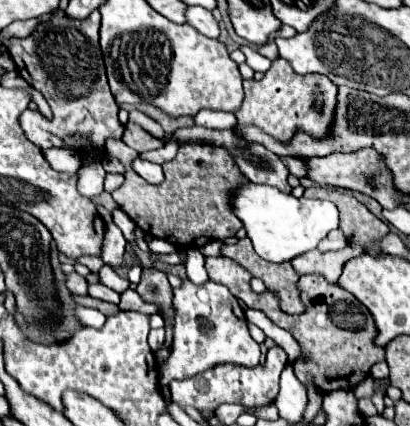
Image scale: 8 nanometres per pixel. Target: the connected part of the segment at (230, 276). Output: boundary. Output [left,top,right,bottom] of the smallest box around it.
[205,257,385,393]

